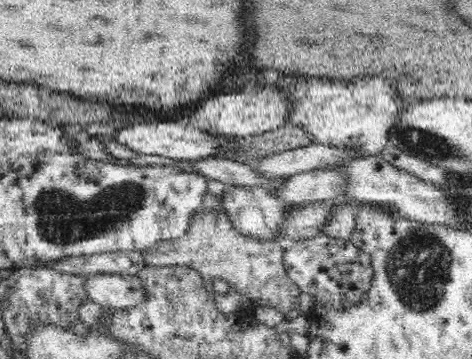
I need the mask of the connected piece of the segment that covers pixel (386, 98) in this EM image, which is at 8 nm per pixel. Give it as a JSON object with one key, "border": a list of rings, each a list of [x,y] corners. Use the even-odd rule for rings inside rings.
{"border":[[[302,73],[301,78],[293,75],[280,76],[277,84],[283,85],[283,93],[289,95],[295,103],[293,114],[289,116],[287,123],[301,125],[315,137],[313,143],[321,143],[329,146],[349,147],[363,151],[371,156],[379,153],[385,146],[389,146],[391,130],[399,122],[399,118],[405,114],[410,104],[399,94],[397,78],[393,76],[369,76],[357,75],[355,80],[335,80],[318,74]]]}

